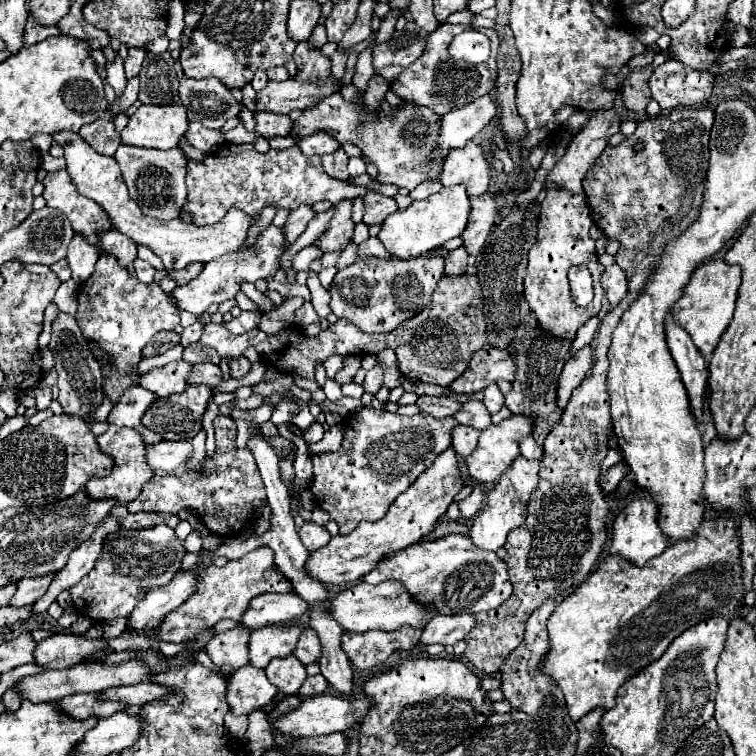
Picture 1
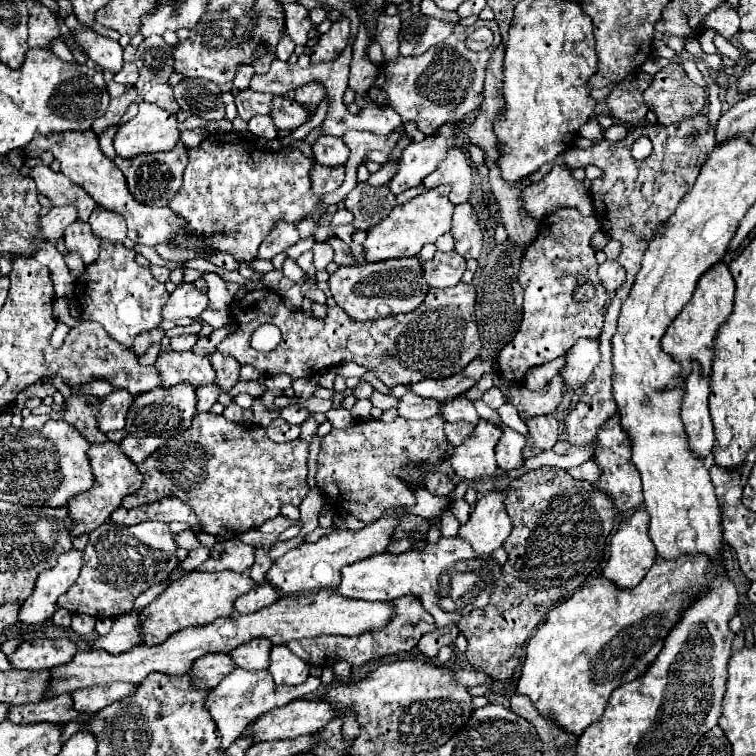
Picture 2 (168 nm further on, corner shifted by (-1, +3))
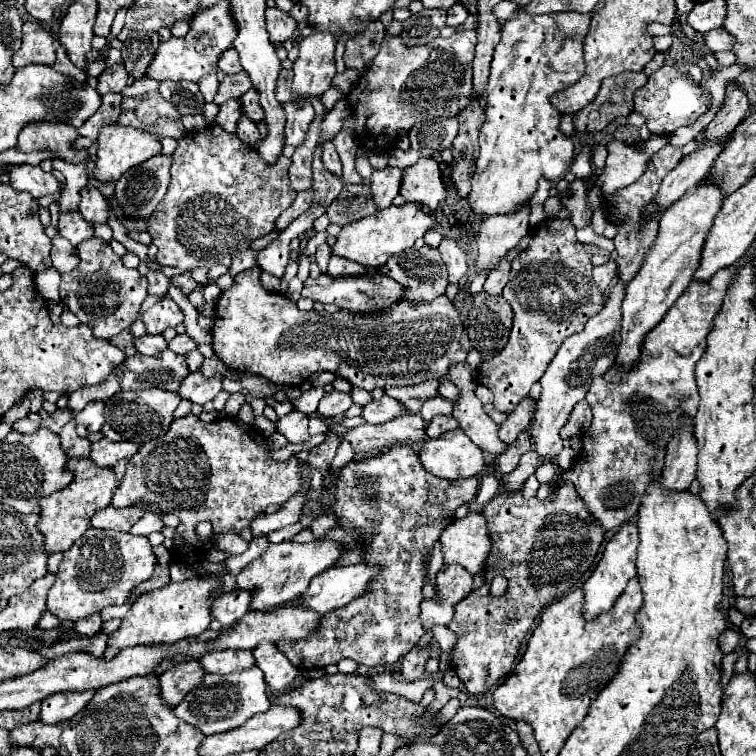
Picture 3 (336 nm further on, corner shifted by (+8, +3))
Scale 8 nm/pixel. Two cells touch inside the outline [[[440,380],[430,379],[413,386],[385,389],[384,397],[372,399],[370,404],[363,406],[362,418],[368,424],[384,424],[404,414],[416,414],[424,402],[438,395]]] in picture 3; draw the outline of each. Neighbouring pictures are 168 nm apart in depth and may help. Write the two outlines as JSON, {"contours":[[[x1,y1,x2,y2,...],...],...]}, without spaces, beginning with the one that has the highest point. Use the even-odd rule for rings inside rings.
{"contours":[[[430,379,425,380,424,383,416,384,413,386,396,387,391,386,385,389,388,396,401,402,406,407,407,413,416,414,420,411,424,402,431,400,438,395,438,387,440,380]],[[384,393,384,397,372,399,370,404,363,406,363,414,361,416,366,423,376,425,384,424,404,414,407,414,404,404]]]}

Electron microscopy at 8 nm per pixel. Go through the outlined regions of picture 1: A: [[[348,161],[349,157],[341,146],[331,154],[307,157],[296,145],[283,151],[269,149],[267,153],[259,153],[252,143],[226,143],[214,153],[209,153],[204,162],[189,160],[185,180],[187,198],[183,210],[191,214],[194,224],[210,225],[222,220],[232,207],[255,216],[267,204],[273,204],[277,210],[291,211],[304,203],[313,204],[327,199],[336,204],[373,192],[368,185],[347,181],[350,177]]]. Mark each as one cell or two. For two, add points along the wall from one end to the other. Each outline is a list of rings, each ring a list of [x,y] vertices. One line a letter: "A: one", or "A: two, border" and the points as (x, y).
A: two, border (321, 156), (320, 164), (331, 176), (346, 180)

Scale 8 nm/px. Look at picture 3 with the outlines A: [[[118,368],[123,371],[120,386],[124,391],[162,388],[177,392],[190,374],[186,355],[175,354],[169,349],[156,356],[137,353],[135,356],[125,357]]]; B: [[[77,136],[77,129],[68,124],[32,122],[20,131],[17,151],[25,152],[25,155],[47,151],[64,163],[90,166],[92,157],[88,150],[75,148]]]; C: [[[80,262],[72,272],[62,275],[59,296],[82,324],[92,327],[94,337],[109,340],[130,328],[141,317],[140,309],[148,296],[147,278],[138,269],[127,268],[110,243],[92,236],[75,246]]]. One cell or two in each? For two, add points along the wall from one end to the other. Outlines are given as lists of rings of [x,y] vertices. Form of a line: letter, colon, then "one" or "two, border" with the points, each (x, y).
A: one
B: one
C: one

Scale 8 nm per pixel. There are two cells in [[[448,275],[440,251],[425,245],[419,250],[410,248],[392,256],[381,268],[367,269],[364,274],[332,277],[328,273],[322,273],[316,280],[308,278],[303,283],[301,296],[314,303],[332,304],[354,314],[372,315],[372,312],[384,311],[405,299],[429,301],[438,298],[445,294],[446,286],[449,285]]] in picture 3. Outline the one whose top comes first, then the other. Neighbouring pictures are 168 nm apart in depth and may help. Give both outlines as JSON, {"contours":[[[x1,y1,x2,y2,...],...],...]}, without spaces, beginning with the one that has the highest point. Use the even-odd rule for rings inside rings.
{"contours":[[[427,245,392,256,380,269,404,285,411,301,434,300,445,294,449,285,440,251]],[[367,269,366,273,354,276,329,276,322,273,316,280,308,278,304,283,301,296,309,298,314,303,332,304,339,309,354,314,372,315,372,312,384,311,393,304,399,304,407,299,407,289,399,281,388,276,381,269]]]}

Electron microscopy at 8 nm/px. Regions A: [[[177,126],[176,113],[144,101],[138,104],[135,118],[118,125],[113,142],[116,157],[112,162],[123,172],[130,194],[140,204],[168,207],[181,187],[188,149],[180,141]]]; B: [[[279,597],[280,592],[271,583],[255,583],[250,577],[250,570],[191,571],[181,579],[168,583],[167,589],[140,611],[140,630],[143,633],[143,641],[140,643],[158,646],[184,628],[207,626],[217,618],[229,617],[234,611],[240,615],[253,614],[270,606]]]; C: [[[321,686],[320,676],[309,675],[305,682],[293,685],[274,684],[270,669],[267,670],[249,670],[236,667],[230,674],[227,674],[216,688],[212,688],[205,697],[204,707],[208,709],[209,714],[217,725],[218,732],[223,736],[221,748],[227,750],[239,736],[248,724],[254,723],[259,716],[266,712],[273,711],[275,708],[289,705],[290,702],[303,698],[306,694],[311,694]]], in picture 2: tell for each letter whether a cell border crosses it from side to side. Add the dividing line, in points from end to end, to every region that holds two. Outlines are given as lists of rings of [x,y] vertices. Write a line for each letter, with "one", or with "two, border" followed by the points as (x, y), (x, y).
A: two, border (180, 141), (166, 151), (141, 153), (128, 158), (116, 156)
B: two, border (256, 583), (251, 589), (241, 593), (234, 600), (233, 607), (235, 610)
C: one

